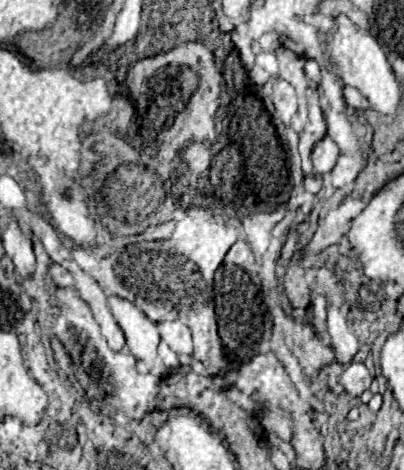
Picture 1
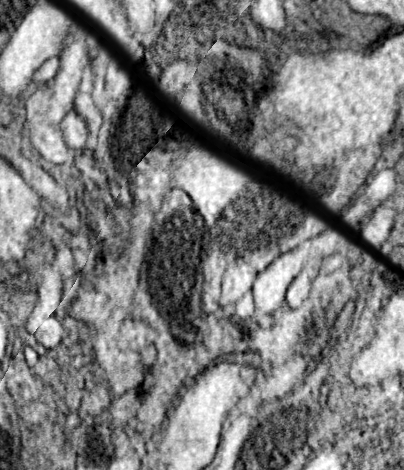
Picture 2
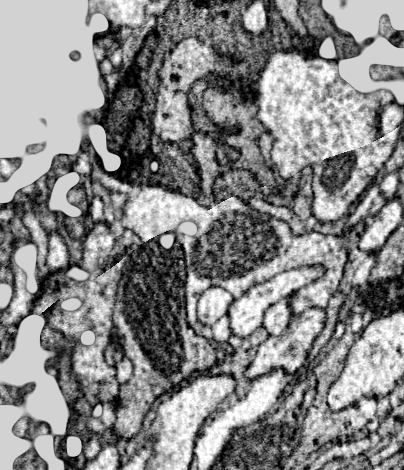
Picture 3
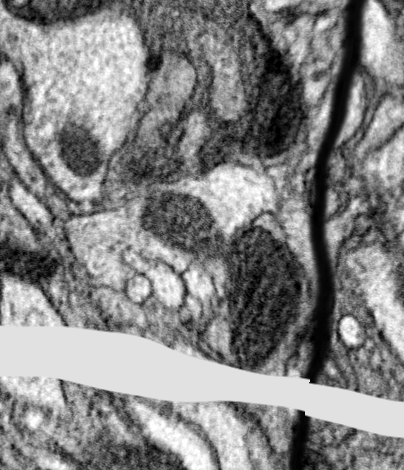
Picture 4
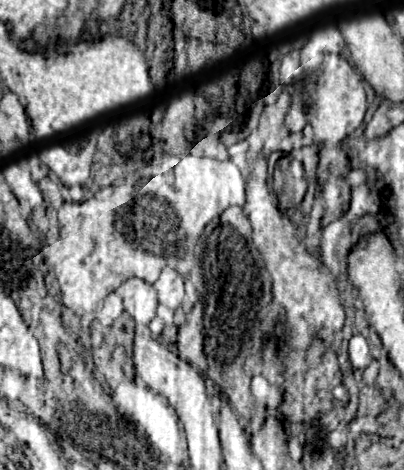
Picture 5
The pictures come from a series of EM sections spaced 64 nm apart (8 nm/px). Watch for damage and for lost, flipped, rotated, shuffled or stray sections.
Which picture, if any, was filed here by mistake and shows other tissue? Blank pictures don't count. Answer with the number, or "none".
none

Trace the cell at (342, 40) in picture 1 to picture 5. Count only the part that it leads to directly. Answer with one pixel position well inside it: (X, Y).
(377, 54)

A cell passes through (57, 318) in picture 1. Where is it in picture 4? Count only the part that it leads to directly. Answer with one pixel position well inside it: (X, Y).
(120, 309)

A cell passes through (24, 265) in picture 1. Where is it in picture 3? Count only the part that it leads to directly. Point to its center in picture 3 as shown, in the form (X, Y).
(388, 220)

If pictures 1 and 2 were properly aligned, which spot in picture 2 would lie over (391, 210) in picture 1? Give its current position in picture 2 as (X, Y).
(1, 188)

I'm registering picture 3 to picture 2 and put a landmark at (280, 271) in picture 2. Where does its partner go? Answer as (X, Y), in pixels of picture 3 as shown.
(256, 299)

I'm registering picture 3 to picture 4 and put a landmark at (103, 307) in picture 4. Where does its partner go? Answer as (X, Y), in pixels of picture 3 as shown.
(310, 340)

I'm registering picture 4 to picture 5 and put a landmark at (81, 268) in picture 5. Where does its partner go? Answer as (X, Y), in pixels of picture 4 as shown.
(109, 253)

